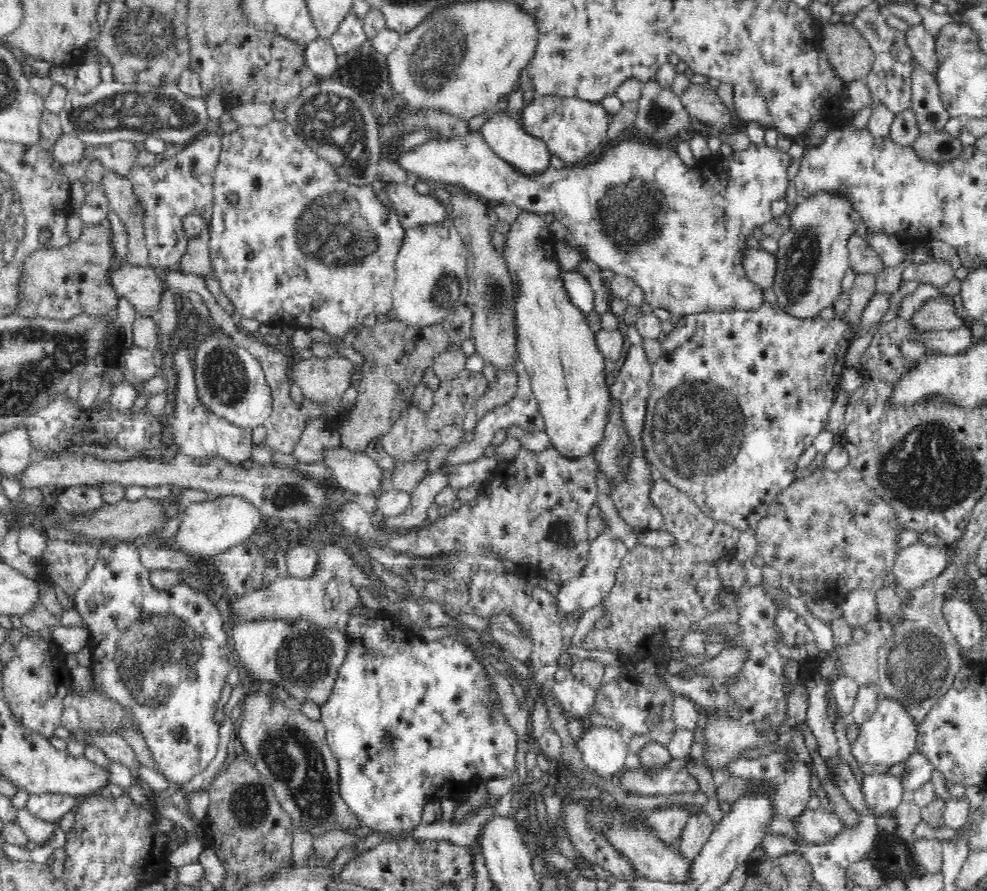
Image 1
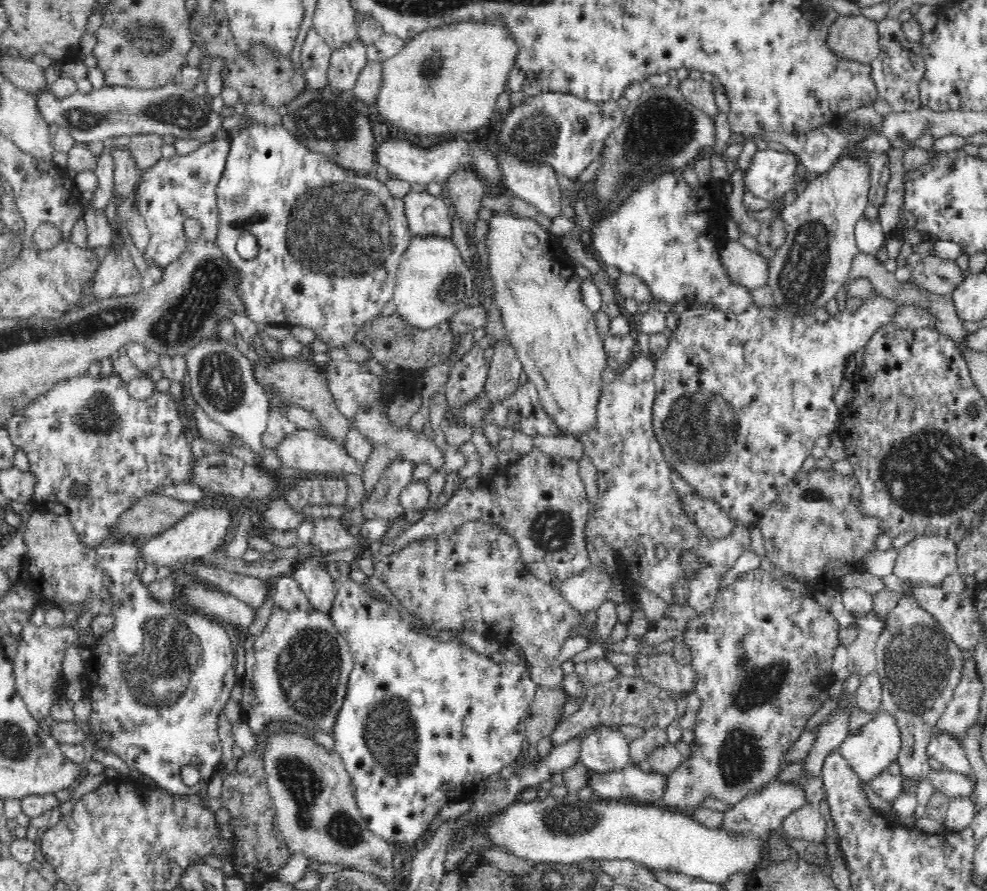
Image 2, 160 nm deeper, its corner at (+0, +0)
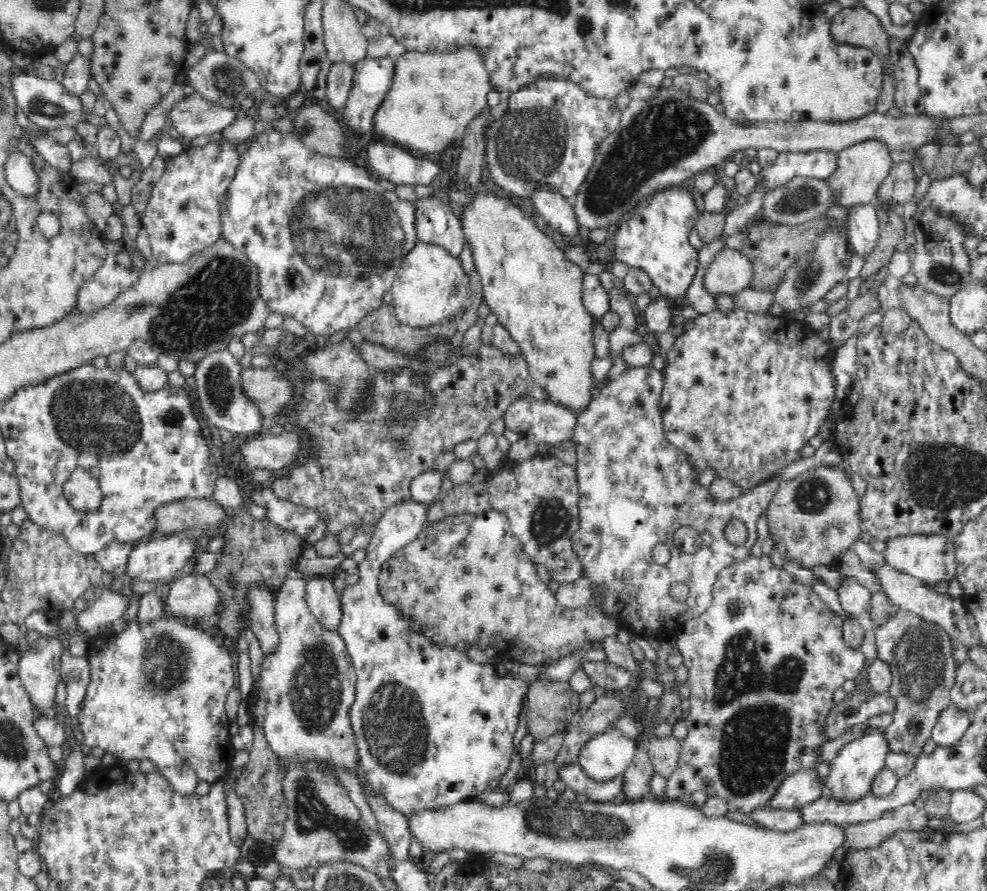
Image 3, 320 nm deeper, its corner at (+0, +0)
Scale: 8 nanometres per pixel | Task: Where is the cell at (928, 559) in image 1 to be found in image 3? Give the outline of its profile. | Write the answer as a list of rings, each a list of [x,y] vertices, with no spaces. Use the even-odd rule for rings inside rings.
[[[907,535],[886,541],[884,550],[887,564],[897,572],[919,579],[923,584],[935,586],[941,581],[957,577],[953,538],[944,535]]]

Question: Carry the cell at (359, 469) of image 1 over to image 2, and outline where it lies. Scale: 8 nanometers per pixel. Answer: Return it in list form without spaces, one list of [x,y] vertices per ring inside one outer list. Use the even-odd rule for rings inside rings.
[[[307,429],[298,430],[294,434],[290,434],[280,448],[274,450],[274,454],[278,456],[279,462],[283,466],[292,467],[302,471],[304,476],[309,475],[333,475],[337,476],[362,476],[362,467],[356,462],[356,458],[352,458],[345,446],[338,443],[334,439],[327,440],[324,435]]]

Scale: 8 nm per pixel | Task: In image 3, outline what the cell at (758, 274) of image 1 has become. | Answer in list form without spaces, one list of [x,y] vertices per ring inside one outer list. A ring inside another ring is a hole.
[[[724,247],[709,264],[704,274],[704,285],[712,296],[716,293],[738,293],[751,287],[756,266],[757,263],[742,250]]]

